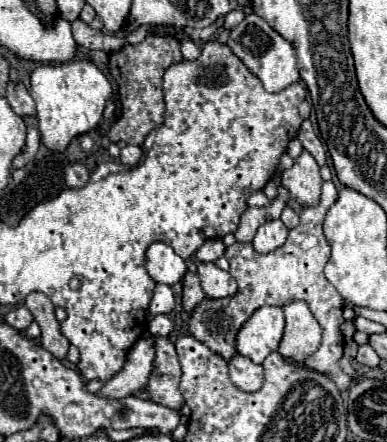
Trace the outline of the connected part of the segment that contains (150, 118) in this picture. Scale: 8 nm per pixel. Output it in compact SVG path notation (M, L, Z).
M148 36L142 44L124 46L110 54L110 74L120 88L122 116L112 124L108 138L112 142L126 142L140 146L150 130L164 120L164 100L162 100L162 76L172 64L180 64L184 58L180 54L180 44L176 40L164 40L160 36Z

